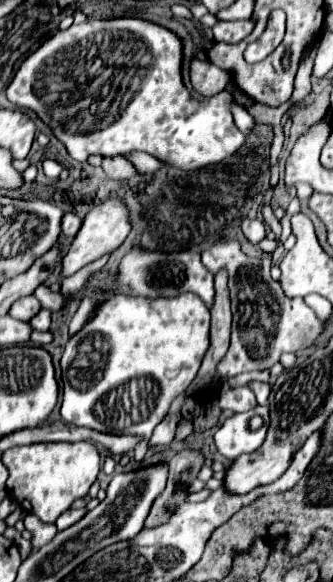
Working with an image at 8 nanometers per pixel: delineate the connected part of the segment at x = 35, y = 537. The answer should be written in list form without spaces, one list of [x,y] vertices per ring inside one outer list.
[[[28,514],[24,517],[23,523],[25,529],[32,532],[32,546],[34,550],[48,544],[56,536],[56,526],[54,524],[42,524],[34,514]]]

